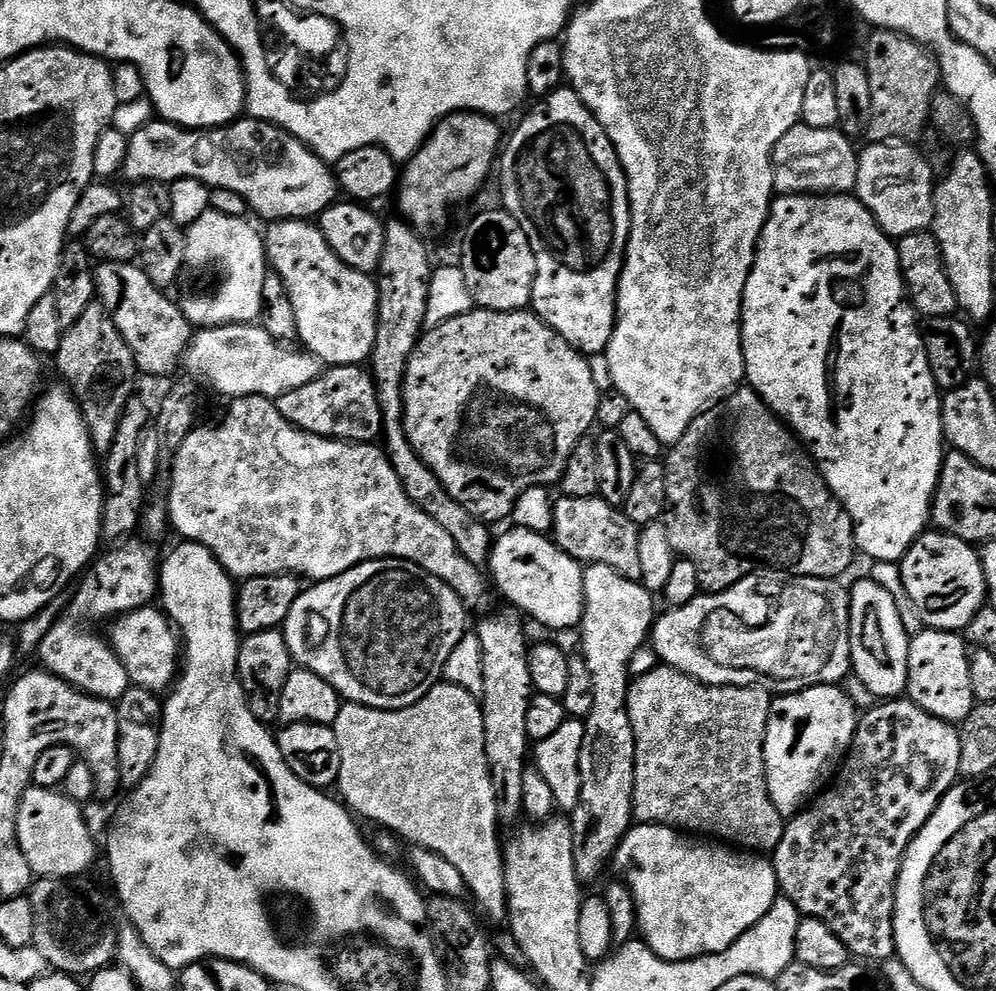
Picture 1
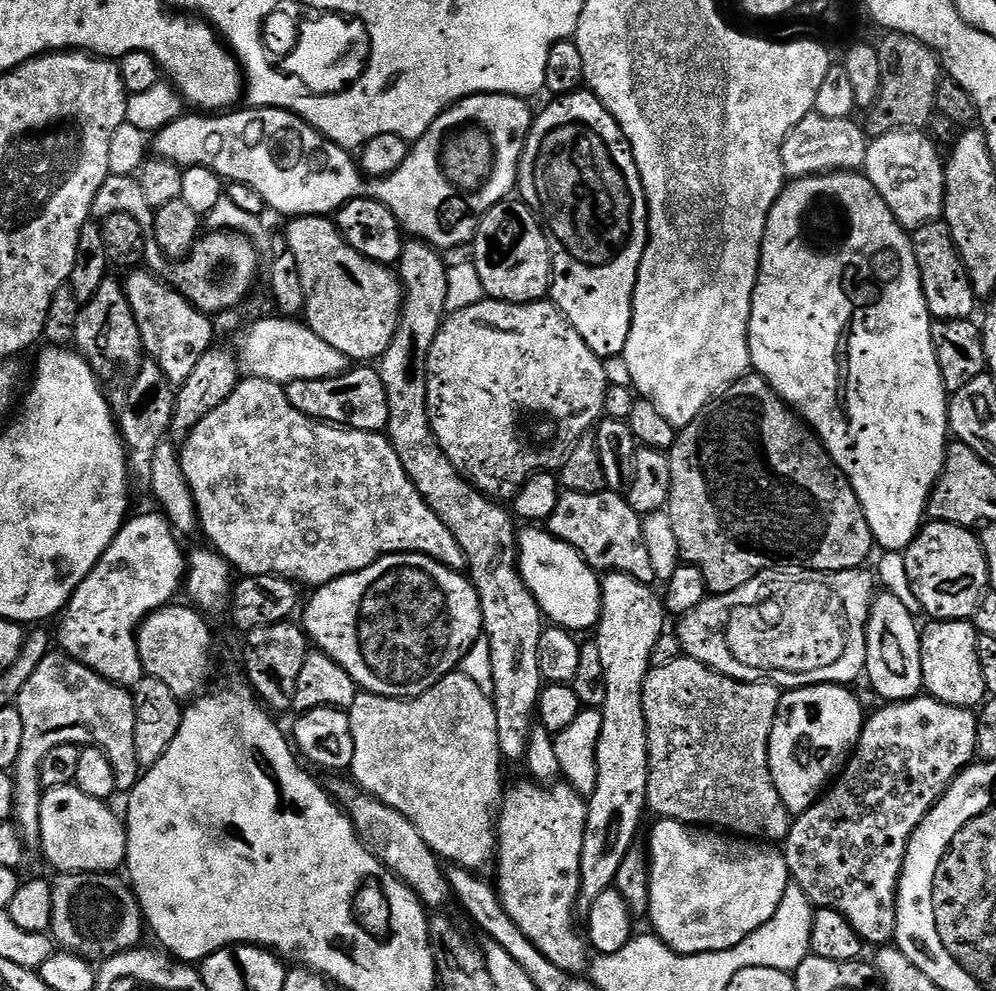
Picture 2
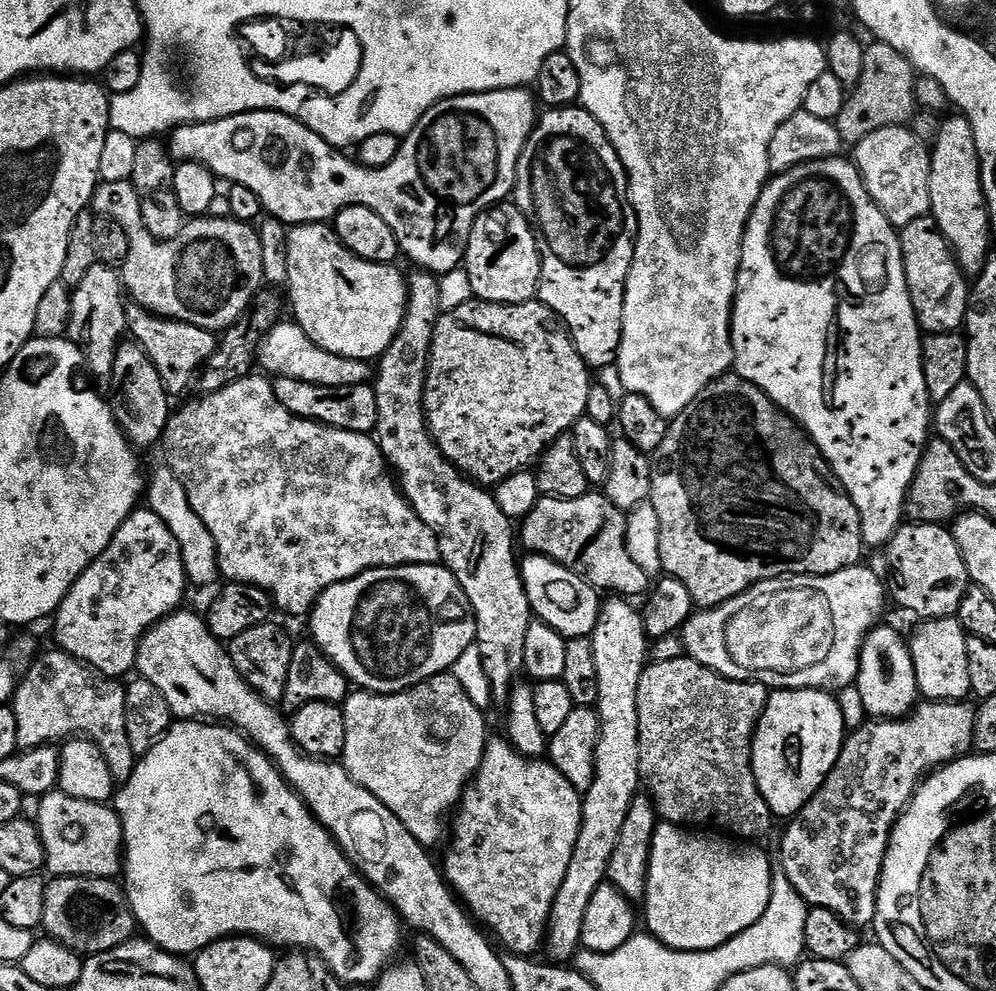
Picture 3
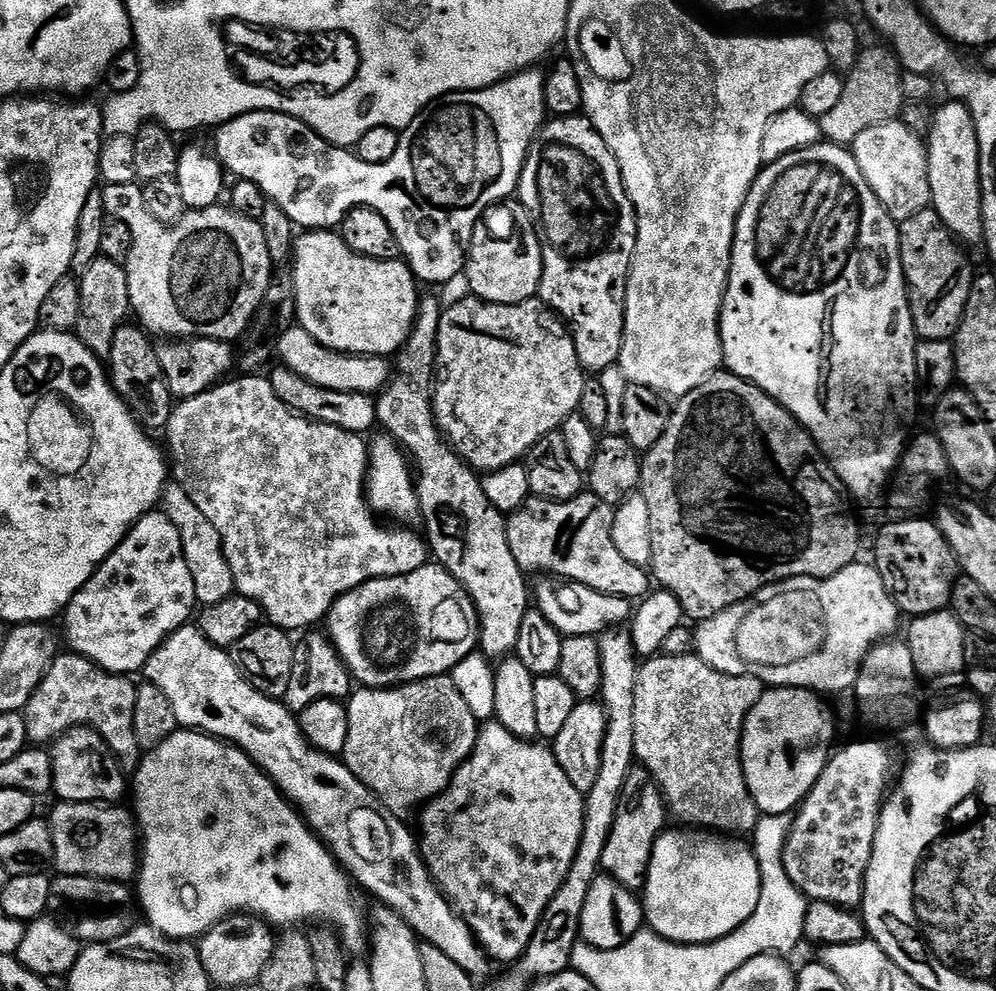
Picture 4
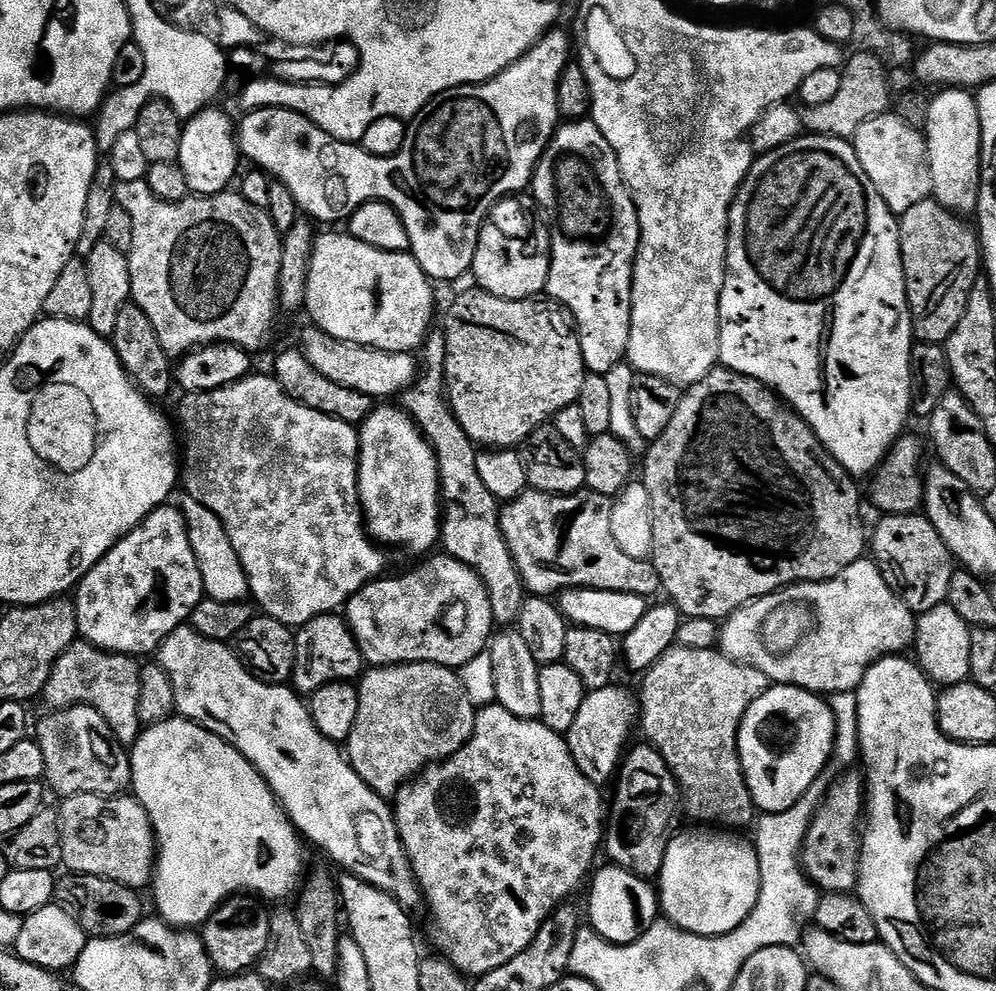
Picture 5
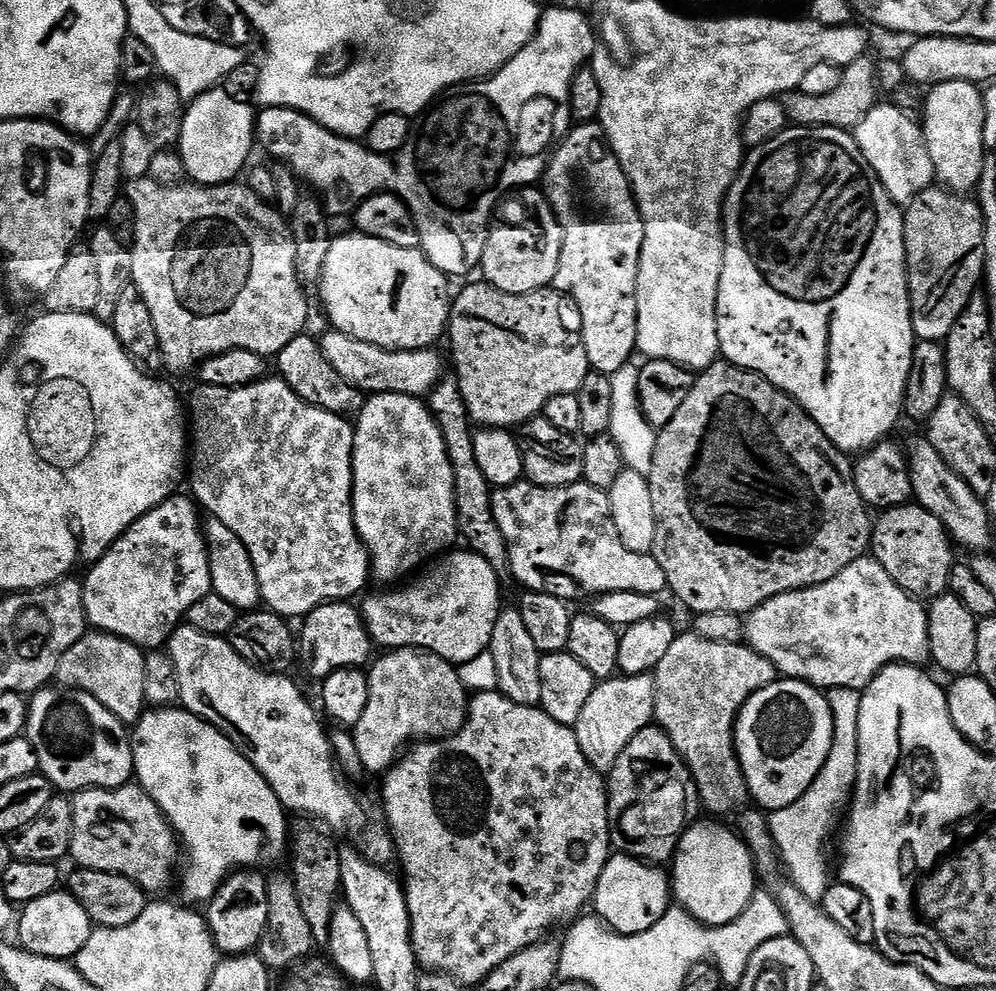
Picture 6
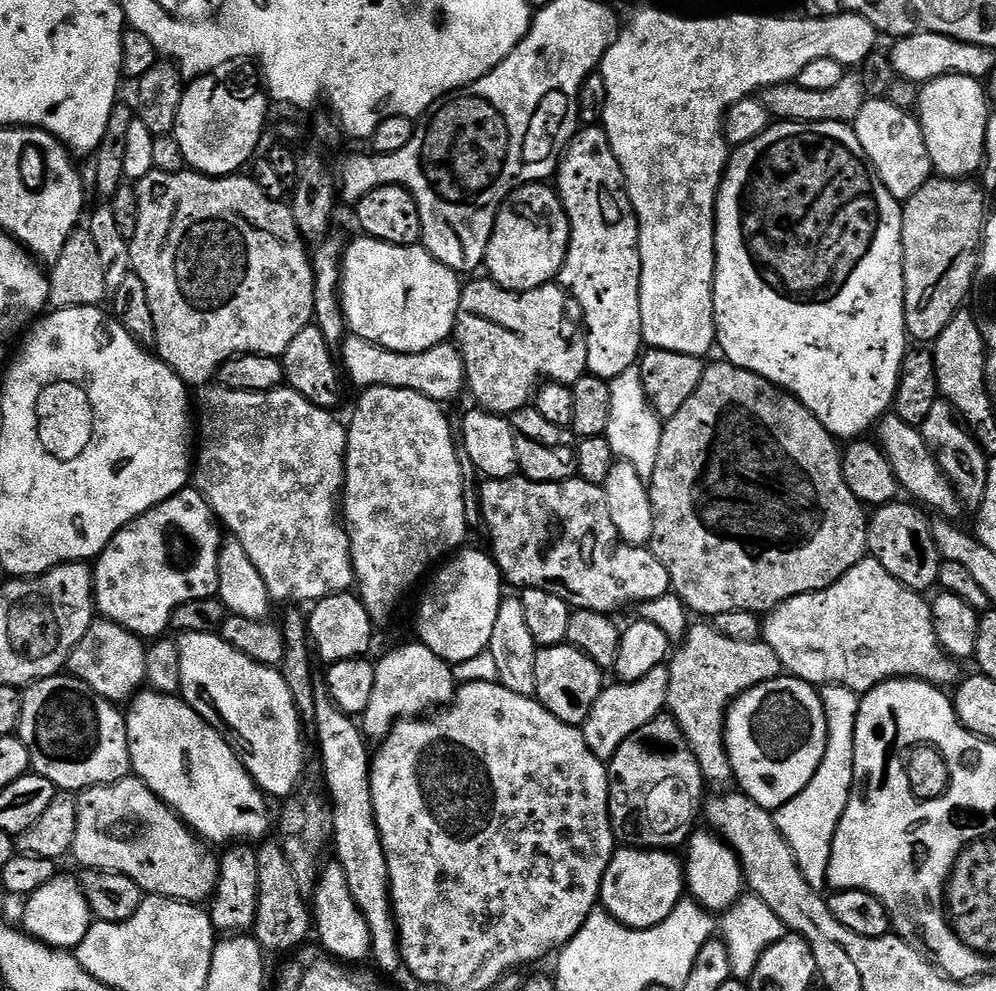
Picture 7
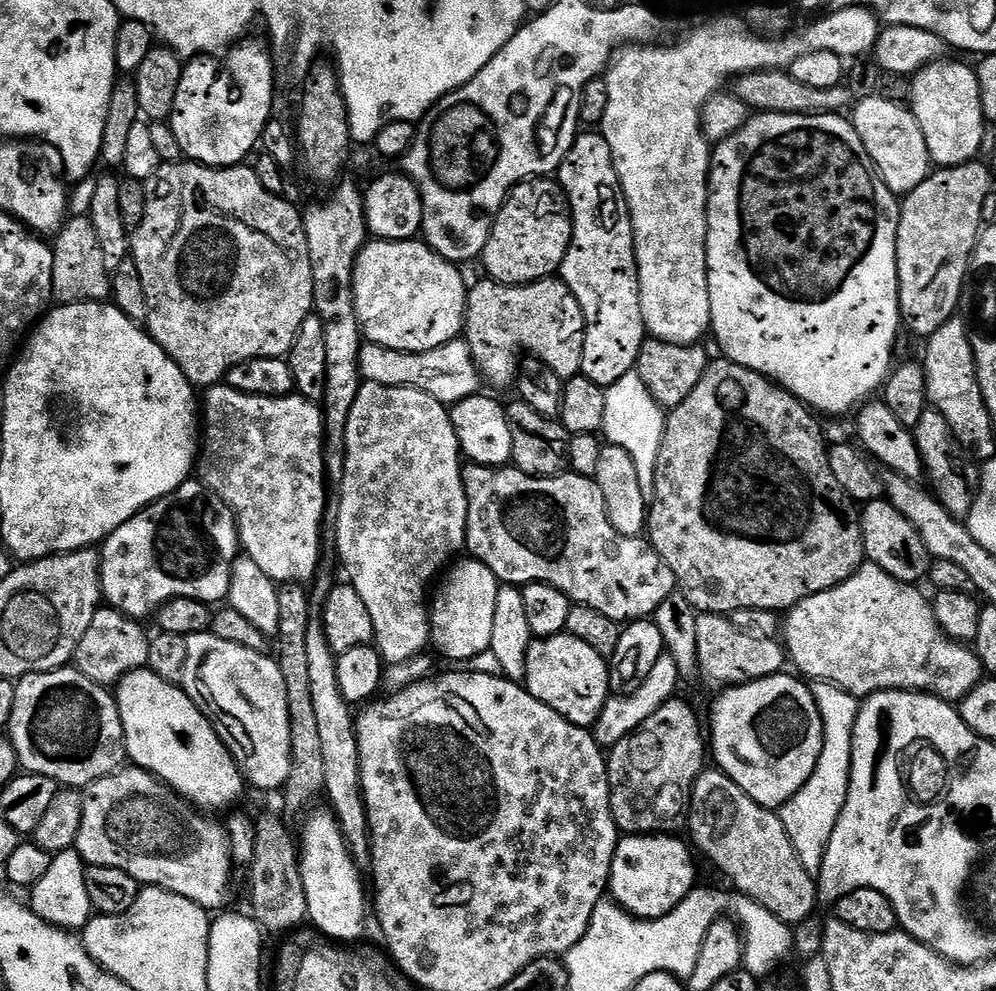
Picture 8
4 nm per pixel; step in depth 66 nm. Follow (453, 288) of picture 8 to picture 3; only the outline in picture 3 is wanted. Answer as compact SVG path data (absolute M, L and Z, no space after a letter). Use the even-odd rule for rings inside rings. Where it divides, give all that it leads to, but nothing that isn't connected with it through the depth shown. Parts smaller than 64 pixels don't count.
M327 223L295 225L288 234L286 285L291 307L292 304L296 307L295 323L318 347L325 348L330 354L355 360L379 361L404 321L408 285L405 273L400 273L398 269L391 264L375 264L372 260L363 260L361 256L354 255L340 243L335 231Z

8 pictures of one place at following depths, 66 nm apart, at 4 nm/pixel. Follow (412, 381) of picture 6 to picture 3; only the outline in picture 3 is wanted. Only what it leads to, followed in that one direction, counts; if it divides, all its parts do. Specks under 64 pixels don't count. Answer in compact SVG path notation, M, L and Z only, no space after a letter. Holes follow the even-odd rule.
M295 322L278 323L262 337L258 344L258 364L265 368L265 373L272 372L268 374L273 377L285 376L318 386L354 386L365 383L370 376L369 361L330 354L318 347Z

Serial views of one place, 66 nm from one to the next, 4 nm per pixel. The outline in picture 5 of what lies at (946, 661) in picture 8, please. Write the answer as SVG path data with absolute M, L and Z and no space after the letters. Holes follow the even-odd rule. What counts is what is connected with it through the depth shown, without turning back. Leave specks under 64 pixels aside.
M861 558L833 580L822 580L818 584L793 584L790 588L782 588L742 606L723 621L719 647L731 660L762 670L773 685L790 684L793 688L804 688L817 694L852 694L860 687L868 667L885 656L907 653L915 642L916 616L912 609L907 608L888 585L875 563L871 559Z

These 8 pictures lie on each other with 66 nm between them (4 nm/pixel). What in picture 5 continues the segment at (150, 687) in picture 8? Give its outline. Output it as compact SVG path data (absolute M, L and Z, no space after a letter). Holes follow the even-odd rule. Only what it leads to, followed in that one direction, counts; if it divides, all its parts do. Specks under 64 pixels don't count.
M173 718L170 720L163 720L160 724L147 725L141 731L140 737L137 738L135 744L130 748L130 759L132 762L132 782L130 785L131 791L134 793L136 801L140 803L146 810L146 814L150 818L152 823L152 829L156 835L156 867L154 869L154 875L152 877L152 883L150 885L150 893L152 892L152 900L156 903L159 919L165 920L167 924L171 924L174 928L183 928L185 930L196 930L205 924L210 918L210 914L214 914L214 910L218 910L220 904L226 903L231 896L237 894L255 894L261 901L269 902L268 900L280 900L276 902L284 902L287 896L295 897L298 889L301 887L302 881L305 879L306 871L304 872L304 848L306 849L305 841L302 839L299 832L297 832L294 825L292 825L292 819L284 813L284 808L280 805L270 785L264 781L264 775L261 774L257 768L254 768L249 760L244 759L244 755L238 751L238 749L232 744L227 744L221 736L215 736L210 730L206 730L201 724L195 724L193 720L185 720L183 718Z

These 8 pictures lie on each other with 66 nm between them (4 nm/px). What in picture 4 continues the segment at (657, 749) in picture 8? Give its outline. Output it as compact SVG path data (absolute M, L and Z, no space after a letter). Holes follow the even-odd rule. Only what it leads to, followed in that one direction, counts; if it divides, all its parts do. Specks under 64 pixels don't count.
M633 767L625 780L614 826L606 842L606 850L602 850L601 869L627 888L643 889L648 882L648 867L652 862L656 839L666 830L667 824L664 823L667 820L670 820L670 809L659 784L652 779L652 774L647 768Z

